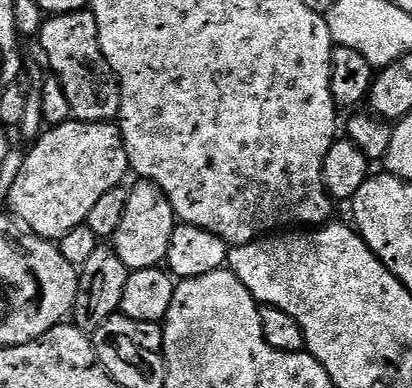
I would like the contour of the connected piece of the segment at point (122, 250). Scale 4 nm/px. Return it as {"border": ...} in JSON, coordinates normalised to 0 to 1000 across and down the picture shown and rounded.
{"border":[[[333,464],[325,472],[325,479],[311,482],[308,546],[299,546],[299,567],[269,616],[274,647],[284,652],[289,670],[299,670],[299,680],[316,701],[391,686],[408,668],[425,580],[415,526],[386,482],[350,464]]]}

